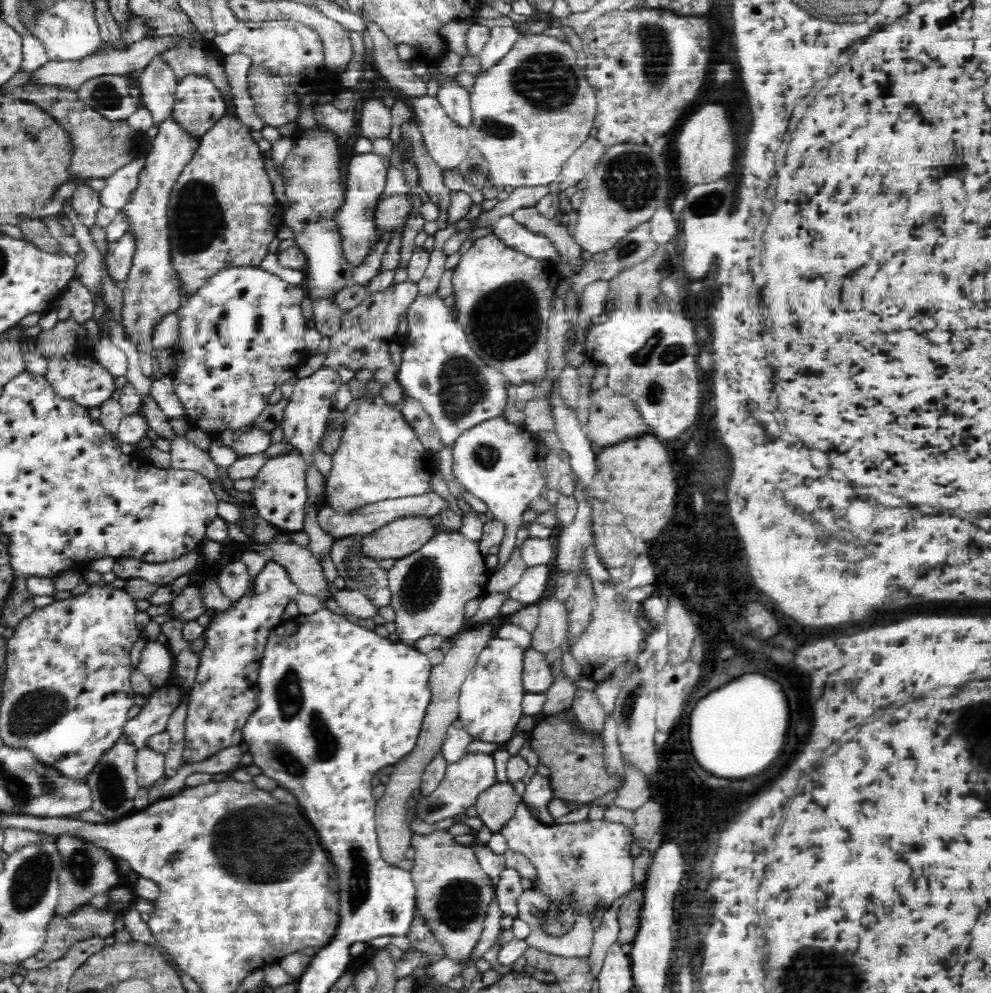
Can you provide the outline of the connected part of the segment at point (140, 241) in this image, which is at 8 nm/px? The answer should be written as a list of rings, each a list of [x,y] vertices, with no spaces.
[[[172,117],[160,123],[152,148],[145,156],[144,168],[138,172],[138,186],[130,194],[128,203],[120,209],[129,219],[128,234],[135,238],[135,254],[129,276],[122,285],[122,314],[120,323],[128,343],[135,347],[150,344],[158,322],[176,313],[185,302],[179,290],[180,275],[172,267],[168,204],[173,186],[182,169],[192,160],[199,140],[190,137]]]

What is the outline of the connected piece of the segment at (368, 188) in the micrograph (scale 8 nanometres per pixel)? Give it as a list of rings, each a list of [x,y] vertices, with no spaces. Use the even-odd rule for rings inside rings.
[[[356,153],[351,156],[346,174],[346,197],[340,212],[336,213],[336,224],[340,227],[341,250],[344,250],[344,259],[352,265],[352,270],[360,266],[369,254],[368,248],[380,238],[380,231],[377,231],[375,223],[375,209],[379,203],[379,196],[384,191],[386,180],[386,167],[382,157],[373,153]]]

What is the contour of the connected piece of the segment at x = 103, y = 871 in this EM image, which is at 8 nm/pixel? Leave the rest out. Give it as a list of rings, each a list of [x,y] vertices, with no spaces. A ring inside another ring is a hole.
[[[58,834],[52,839],[56,849],[59,850],[61,860],[60,890],[55,908],[57,919],[70,916],[74,910],[79,910],[87,904],[95,894],[106,892],[125,883],[118,865],[106,849],[84,841],[77,834]]]

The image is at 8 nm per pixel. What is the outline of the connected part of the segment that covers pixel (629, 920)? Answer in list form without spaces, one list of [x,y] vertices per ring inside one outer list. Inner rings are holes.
[[[642,887],[631,889],[631,892],[624,896],[616,915],[619,924],[619,944],[632,944],[639,926],[643,896]]]

